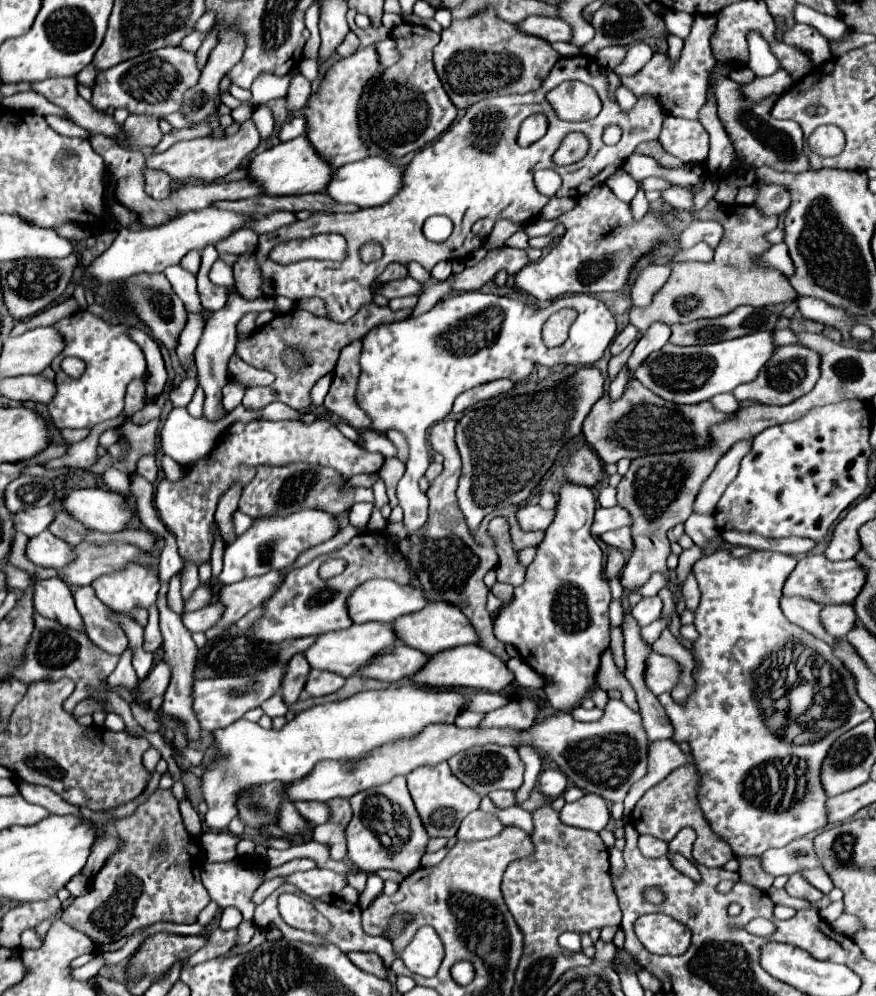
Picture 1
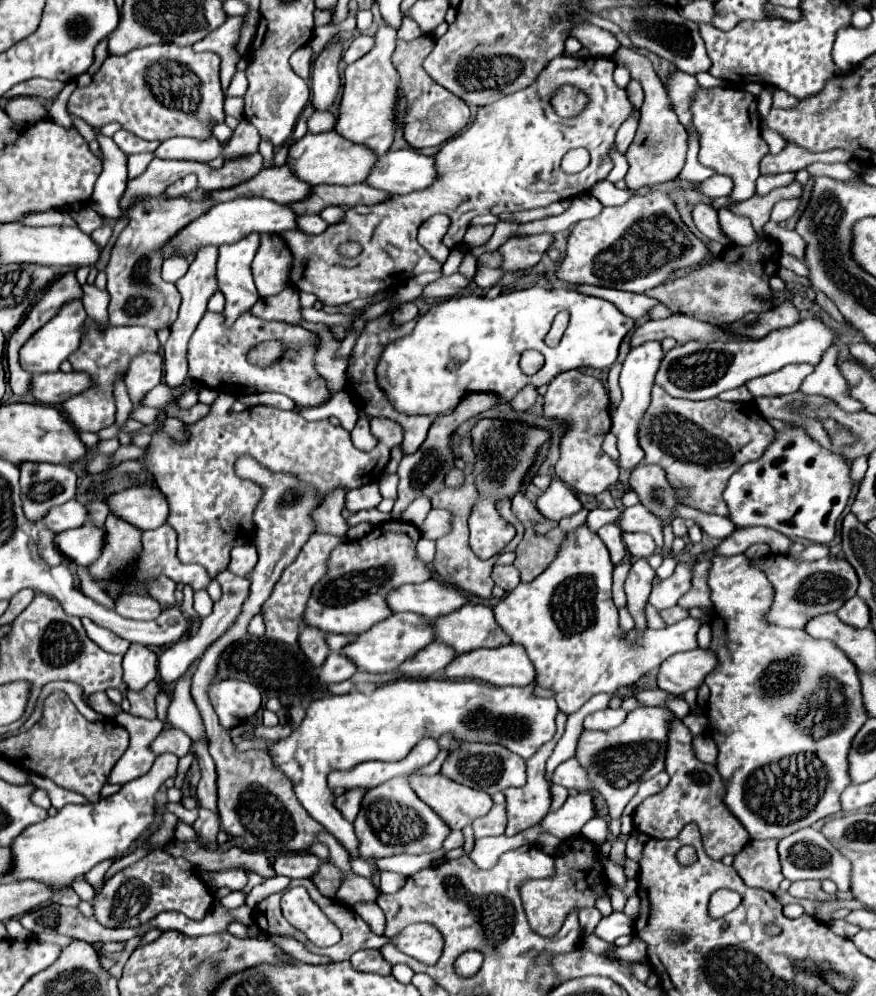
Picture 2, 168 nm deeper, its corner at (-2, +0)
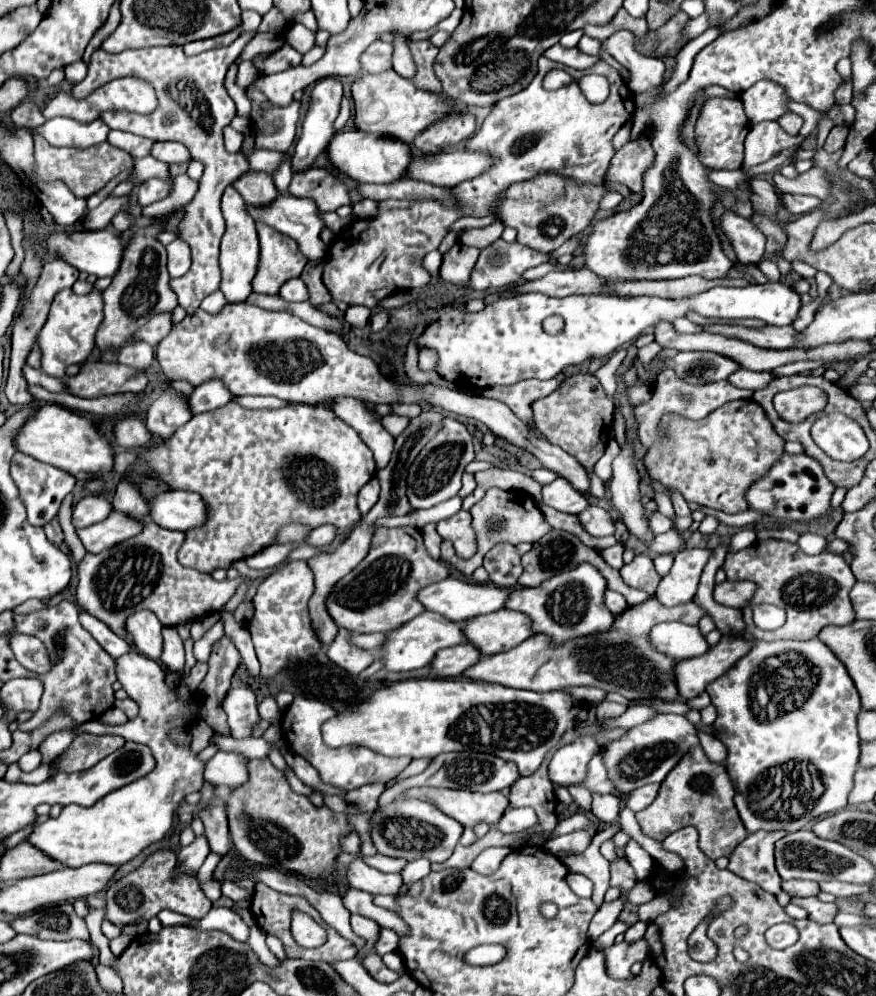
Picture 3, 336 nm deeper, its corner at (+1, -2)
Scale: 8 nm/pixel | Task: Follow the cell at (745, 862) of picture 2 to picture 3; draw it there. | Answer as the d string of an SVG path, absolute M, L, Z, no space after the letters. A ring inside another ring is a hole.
M759 830L757 834L749 834L729 856L729 870L743 880L759 884L765 892L777 894L781 890L781 876L775 868L775 842L785 832L765 832Z

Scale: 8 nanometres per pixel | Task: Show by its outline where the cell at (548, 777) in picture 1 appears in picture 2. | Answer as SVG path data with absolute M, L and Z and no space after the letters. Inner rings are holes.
M570 758L566 762L562 762L556 772L554 772L554 784L560 784L564 788L576 788L578 792L590 792L592 782L588 780L588 772L584 772L584 768L580 766L580 762L576 758Z

